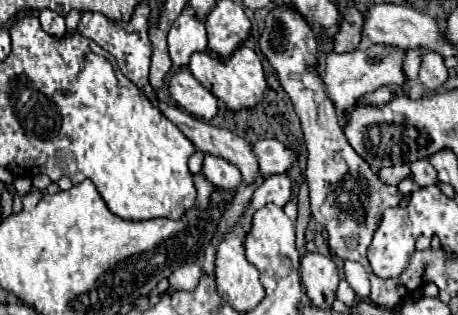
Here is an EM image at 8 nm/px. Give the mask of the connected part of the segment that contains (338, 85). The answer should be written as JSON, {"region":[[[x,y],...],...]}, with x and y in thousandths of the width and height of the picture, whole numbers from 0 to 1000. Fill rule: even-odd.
{"region":[[[803,124],[790,130],[786,156],[760,175],[716,168],[712,219],[707,219],[707,270],[712,270],[716,314],[734,340],[734,365],[747,371],[747,359],[755,359],[760,340],[777,327],[777,314],[803,295],[817,295],[838,270],[882,270],[886,263],[882,181],[886,181],[886,162],[860,143],[817,143],[817,137],[803,137]]]}

